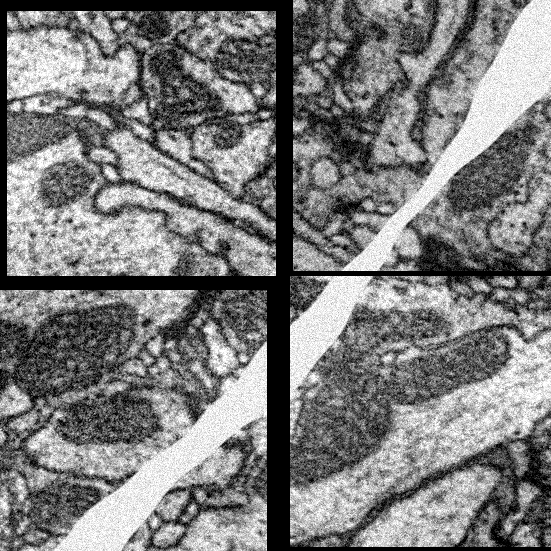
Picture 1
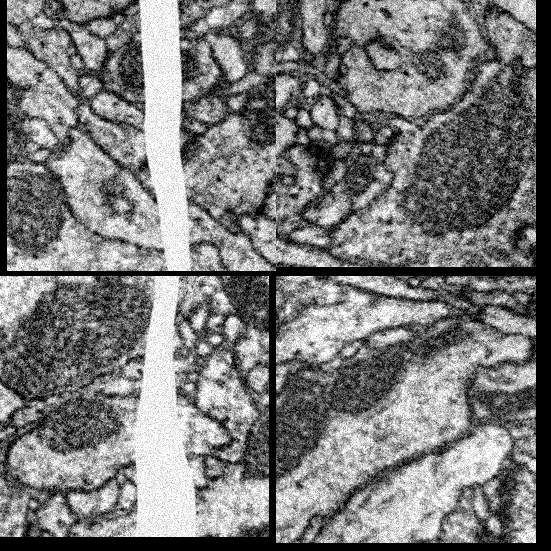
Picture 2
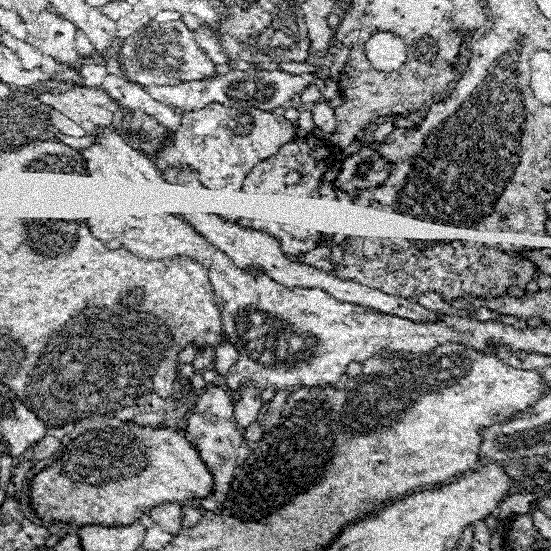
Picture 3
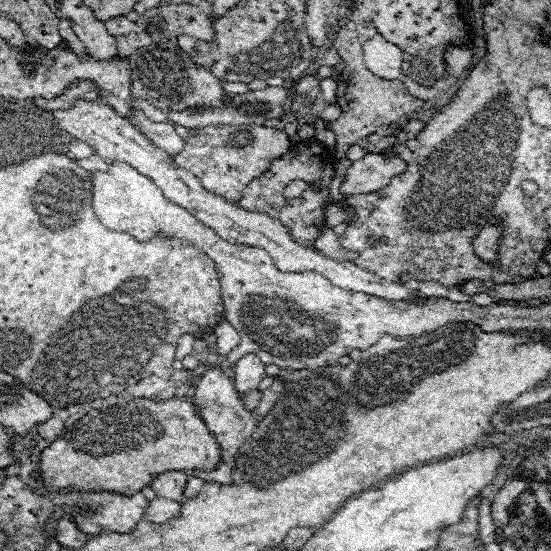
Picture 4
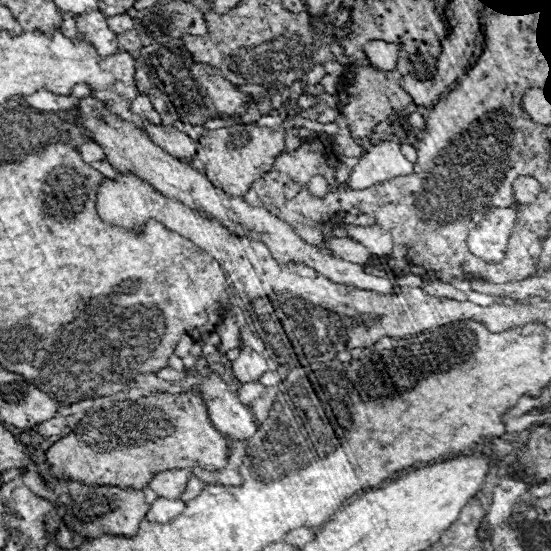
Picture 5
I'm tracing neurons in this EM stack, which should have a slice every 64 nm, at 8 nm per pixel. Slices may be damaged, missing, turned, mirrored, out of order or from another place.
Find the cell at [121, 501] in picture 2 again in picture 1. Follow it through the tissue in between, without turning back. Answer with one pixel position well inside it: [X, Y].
[169, 534]

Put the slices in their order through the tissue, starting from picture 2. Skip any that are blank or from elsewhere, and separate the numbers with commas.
2, 3, 4, 5, 1

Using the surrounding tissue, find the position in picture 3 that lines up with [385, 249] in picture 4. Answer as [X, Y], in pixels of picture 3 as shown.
[384, 259]

